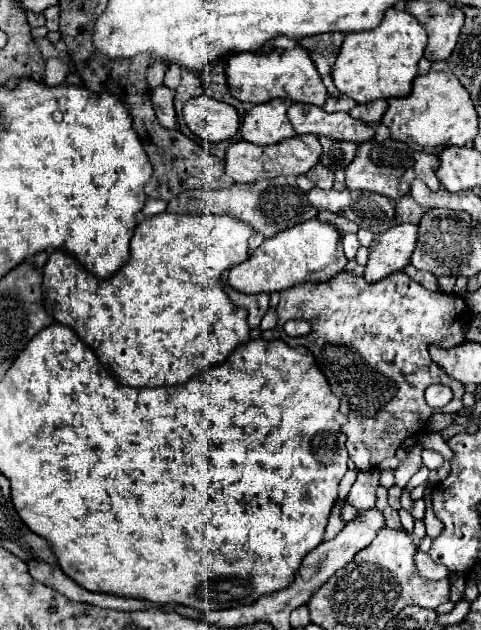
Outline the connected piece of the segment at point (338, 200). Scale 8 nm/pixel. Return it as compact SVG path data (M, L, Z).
M314 187L308 193L308 199L318 209L332 211L354 221L358 227L372 231L374 235L388 231L396 225L396 209L388 197L370 191L336 191L336 189L318 189Z

